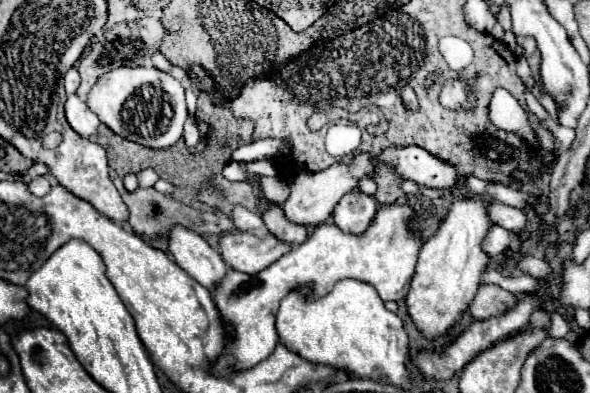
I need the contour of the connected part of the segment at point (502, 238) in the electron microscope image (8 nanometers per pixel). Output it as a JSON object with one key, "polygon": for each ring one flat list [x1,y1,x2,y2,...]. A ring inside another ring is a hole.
{"polygon":[[494,226,490,230,490,236,486,236,486,252,490,252,490,256,496,256,500,252,504,252,510,244,510,232,506,232,500,226]]}

